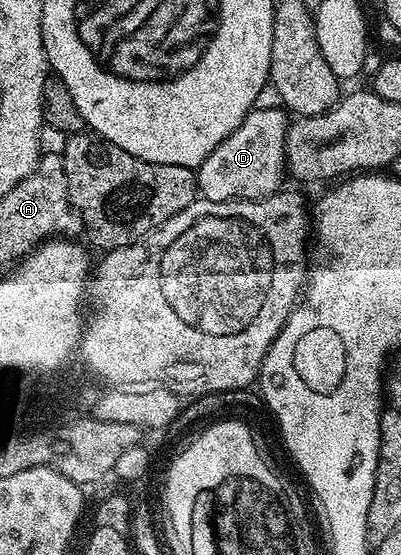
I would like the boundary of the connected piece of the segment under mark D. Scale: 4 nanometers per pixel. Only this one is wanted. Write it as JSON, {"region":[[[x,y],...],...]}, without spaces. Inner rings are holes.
{"region":[[[281,107],[254,109],[196,168],[200,198],[211,201],[232,199],[266,199],[282,190],[281,178],[286,178],[285,134],[290,120]]]}

